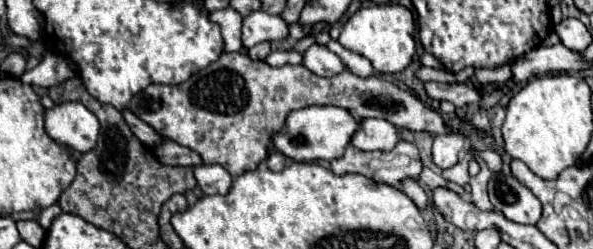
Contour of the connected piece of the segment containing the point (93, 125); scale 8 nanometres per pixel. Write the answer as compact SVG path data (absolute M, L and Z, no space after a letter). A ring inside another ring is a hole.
M61 102L45 110L45 132L59 144L89 152L97 144L99 120L81 102Z

